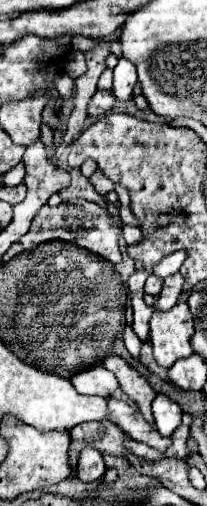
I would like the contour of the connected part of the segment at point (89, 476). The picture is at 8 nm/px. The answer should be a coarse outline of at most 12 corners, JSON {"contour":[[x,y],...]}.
{"contour":[[86,447],[78,461],[78,479],[90,483],[106,473],[104,457]]}

